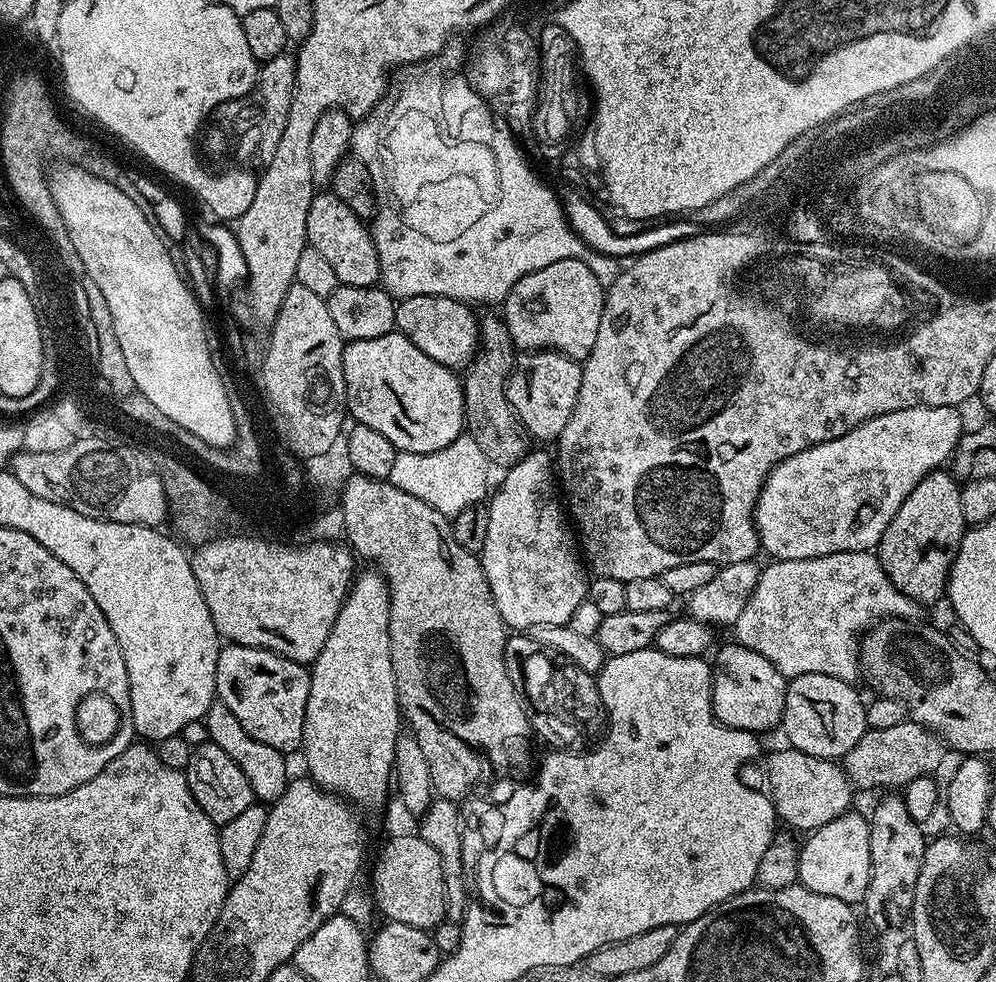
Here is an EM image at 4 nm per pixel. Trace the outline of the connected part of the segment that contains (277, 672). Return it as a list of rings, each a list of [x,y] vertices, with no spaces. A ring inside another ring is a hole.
[[[229,643],[221,647],[218,654],[216,694],[222,703],[230,706],[230,714],[234,714],[238,722],[242,722],[242,730],[246,730],[250,738],[266,746],[274,746],[274,750],[285,754],[297,751],[303,745],[306,698],[310,698],[310,672],[305,665],[287,660],[277,652],[271,652],[265,648],[251,648]]]

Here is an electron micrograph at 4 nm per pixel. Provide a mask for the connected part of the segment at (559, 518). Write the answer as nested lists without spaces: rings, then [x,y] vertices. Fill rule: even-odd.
[[[529,451],[503,476],[500,489],[486,504],[490,526],[484,551],[479,553],[498,614],[509,629],[566,626],[574,610],[588,599],[590,572],[558,495],[553,457]]]

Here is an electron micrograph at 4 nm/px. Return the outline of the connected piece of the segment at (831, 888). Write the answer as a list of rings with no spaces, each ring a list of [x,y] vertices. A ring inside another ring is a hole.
[[[856,810],[844,812],[834,822],[817,828],[800,844],[798,862],[799,883],[814,894],[826,894],[853,906],[863,901],[870,886],[870,830],[869,821],[864,820]]]

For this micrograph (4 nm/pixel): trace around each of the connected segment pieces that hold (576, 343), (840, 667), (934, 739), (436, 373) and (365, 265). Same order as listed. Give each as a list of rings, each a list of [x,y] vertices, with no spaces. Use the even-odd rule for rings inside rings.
[[[563,260],[550,262],[550,266],[542,266],[542,270],[534,270],[534,274],[526,274],[508,292],[502,302],[502,319],[509,330],[510,338],[520,350],[551,350],[566,354],[572,360],[584,361],[594,350],[594,342],[598,338],[598,326],[602,322],[604,309],[605,285],[594,278],[594,270],[581,260]]]
[[[875,551],[839,552],[822,558],[801,560],[772,560],[763,565],[758,586],[750,594],[742,614],[734,625],[735,643],[750,650],[758,650],[762,658],[774,662],[774,666],[786,678],[802,674],[830,674],[830,678],[842,678],[852,682],[861,675],[860,641],[865,632],[881,620],[913,619],[912,612],[921,611],[922,605],[911,600],[882,570],[882,562]]]
[[[905,722],[887,730],[869,728],[864,737],[842,758],[842,767],[853,789],[900,790],[914,778],[932,776],[944,760],[946,745],[936,733],[920,724]]]
[[[398,331],[382,334],[382,338],[362,338],[345,343],[342,354],[342,374],[346,386],[346,408],[356,424],[378,430],[400,452],[426,454],[450,446],[465,431],[464,386],[461,377],[453,369],[426,358],[410,338]]]
[[[320,190],[313,195],[310,214],[306,214],[306,234],[307,247],[318,250],[318,254],[330,261],[340,285],[374,288],[381,283],[378,250],[374,246],[371,227],[331,190]]]

